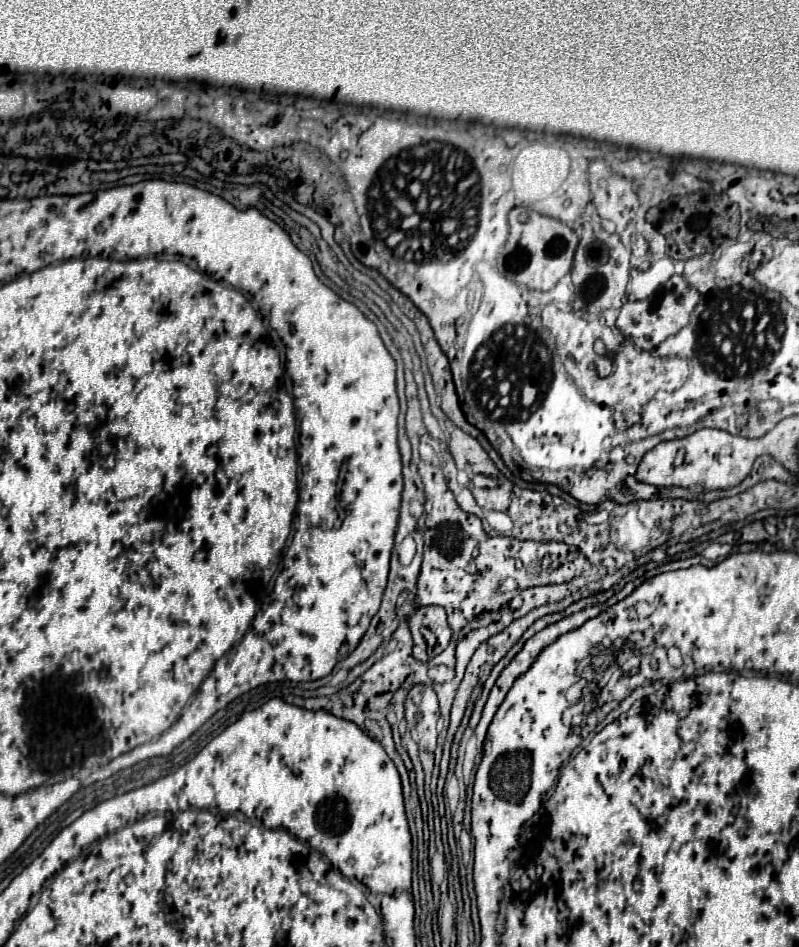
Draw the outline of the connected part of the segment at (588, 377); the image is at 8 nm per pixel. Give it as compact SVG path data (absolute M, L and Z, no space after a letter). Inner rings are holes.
M553 304L543 310L543 326L555 334L557 354L565 366L565 370L573 376L583 394L591 400L607 402L613 408L615 426L619 430L627 430L641 418L641 408L657 394L657 390L673 392L685 382L685 366L683 358L655 358L649 352L639 350L629 338L623 338L619 332L611 332L597 318L587 320L577 312L561 312ZM603 340L607 346L605 356L597 356L593 350L593 342Z

